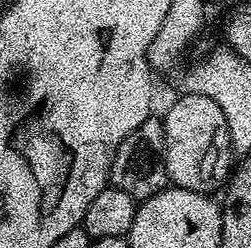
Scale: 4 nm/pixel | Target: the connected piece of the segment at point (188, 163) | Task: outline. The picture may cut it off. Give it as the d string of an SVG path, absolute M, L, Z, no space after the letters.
M182 92L180 96L181 98L163 113L167 175L176 188L206 195L216 194L216 189L218 188L218 192L228 182L235 165L231 131L227 131L227 119L223 119L223 110L219 108L219 103L215 103L215 99L207 95Z

